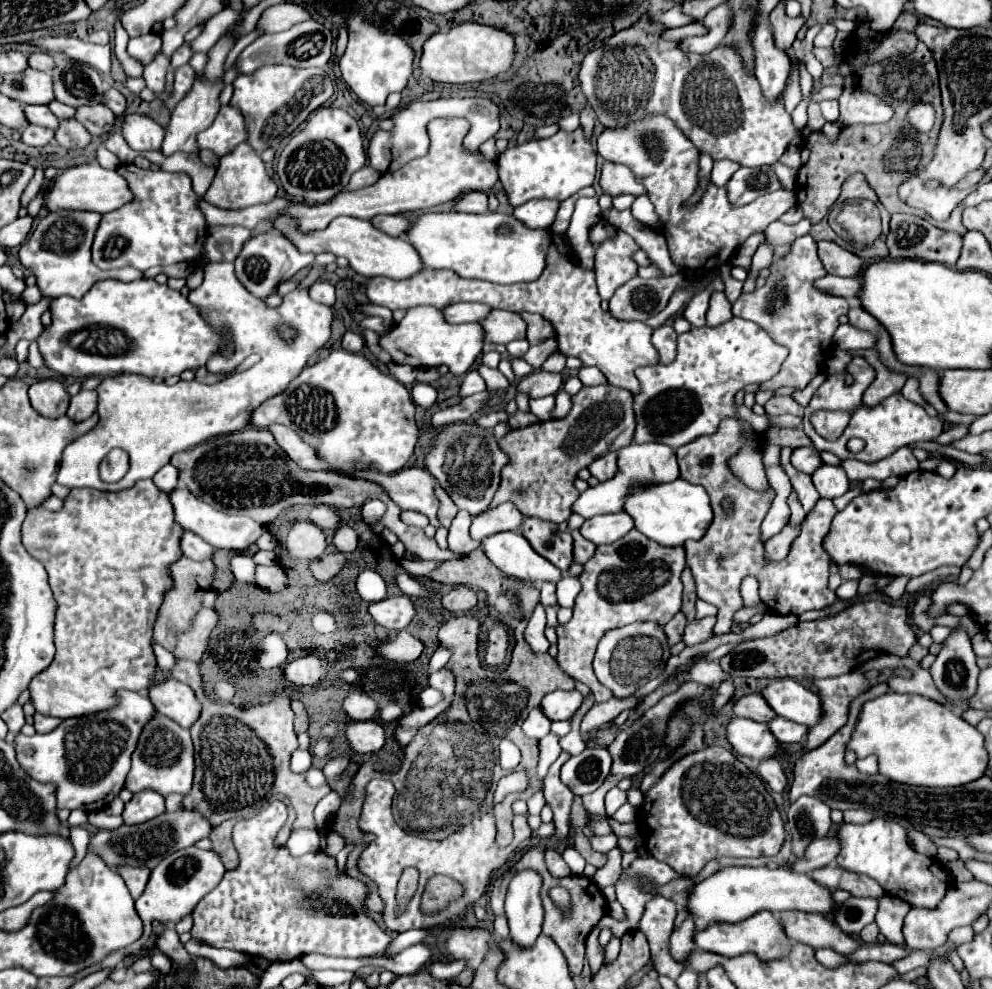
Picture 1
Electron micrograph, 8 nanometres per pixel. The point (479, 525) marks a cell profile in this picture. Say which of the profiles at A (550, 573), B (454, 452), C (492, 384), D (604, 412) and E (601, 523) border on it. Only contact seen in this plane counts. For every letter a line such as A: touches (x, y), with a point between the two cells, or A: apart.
A: touches (498, 532)
B: touches (480, 513)
C: apart
D: touches (512, 503)
E: apart

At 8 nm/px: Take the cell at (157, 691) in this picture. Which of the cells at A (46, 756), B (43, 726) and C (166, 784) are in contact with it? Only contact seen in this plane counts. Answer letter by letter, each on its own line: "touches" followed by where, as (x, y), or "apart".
A: touches (152, 702)
B: apart
C: touches (173, 720)

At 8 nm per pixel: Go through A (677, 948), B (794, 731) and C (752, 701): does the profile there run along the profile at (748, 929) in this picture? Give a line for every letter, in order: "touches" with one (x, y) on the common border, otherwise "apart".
A: touches (694, 940)
B: apart
C: apart

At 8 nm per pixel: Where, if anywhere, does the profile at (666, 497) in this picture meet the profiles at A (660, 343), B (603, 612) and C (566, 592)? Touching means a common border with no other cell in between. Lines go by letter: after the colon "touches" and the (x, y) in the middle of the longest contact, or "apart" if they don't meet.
A: apart
B: touches (656, 541)
C: apart

